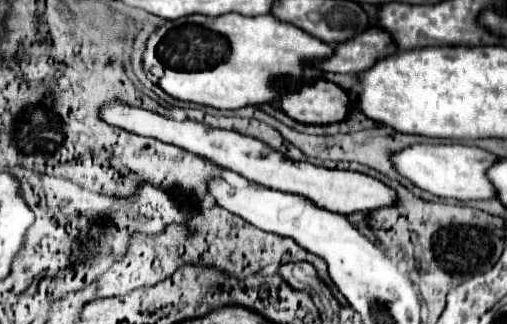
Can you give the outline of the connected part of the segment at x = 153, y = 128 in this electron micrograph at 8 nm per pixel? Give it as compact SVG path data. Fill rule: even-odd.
M118 97L112 101L106 101L100 107L100 119L114 125L114 127L126 129L130 133L146 135L146 137L160 139L164 143L178 145L178 147L192 151L192 153L196 153L196 155L200 155L200 157L224 167L224 169L236 171L238 175L242 175L248 181L266 185L270 189L304 195L310 201L314 201L316 205L320 205L324 209L332 209L336 213L350 215L356 211L372 211L372 209L378 209L384 205L392 205L392 201L396 199L396 193L374 177L368 177L368 175L362 175L356 171L326 169L326 167L318 167L318 165L312 165L306 161L292 161L286 155L274 151L268 143L264 143L256 137L244 135L236 129L208 129L202 121L168 119L168 117L162 117L160 113L132 107ZM264 151L268 151L268 155L264 155Z

